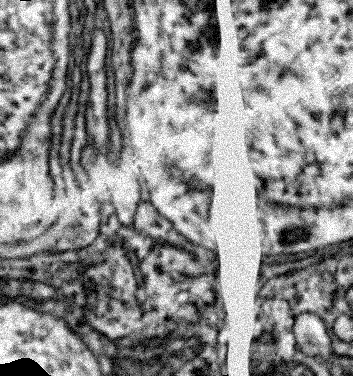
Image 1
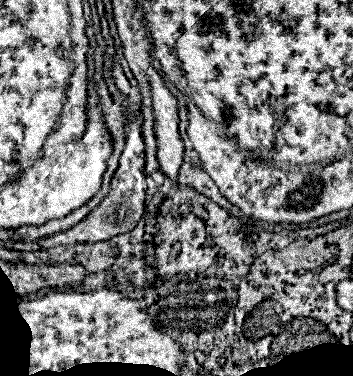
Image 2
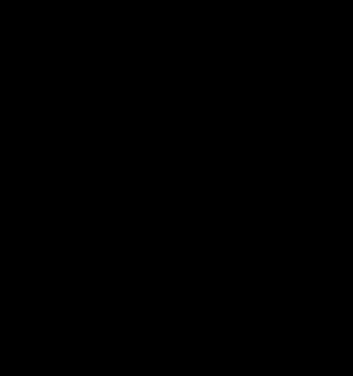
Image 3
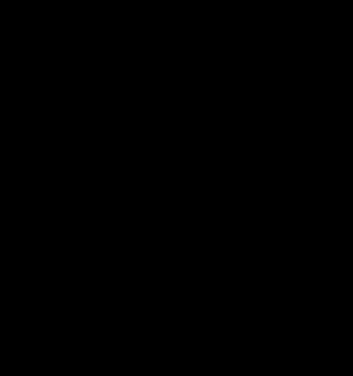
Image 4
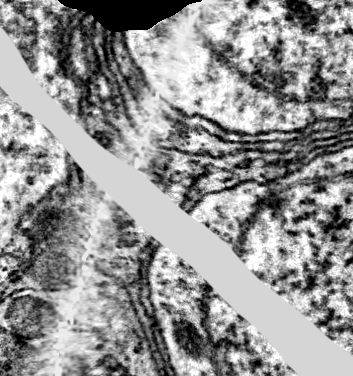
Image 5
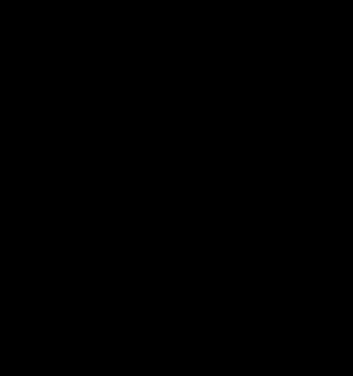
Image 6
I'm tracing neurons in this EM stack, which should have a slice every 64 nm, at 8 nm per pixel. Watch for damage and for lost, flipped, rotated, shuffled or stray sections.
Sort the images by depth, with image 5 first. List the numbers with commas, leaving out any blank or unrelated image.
5, 2, 1

